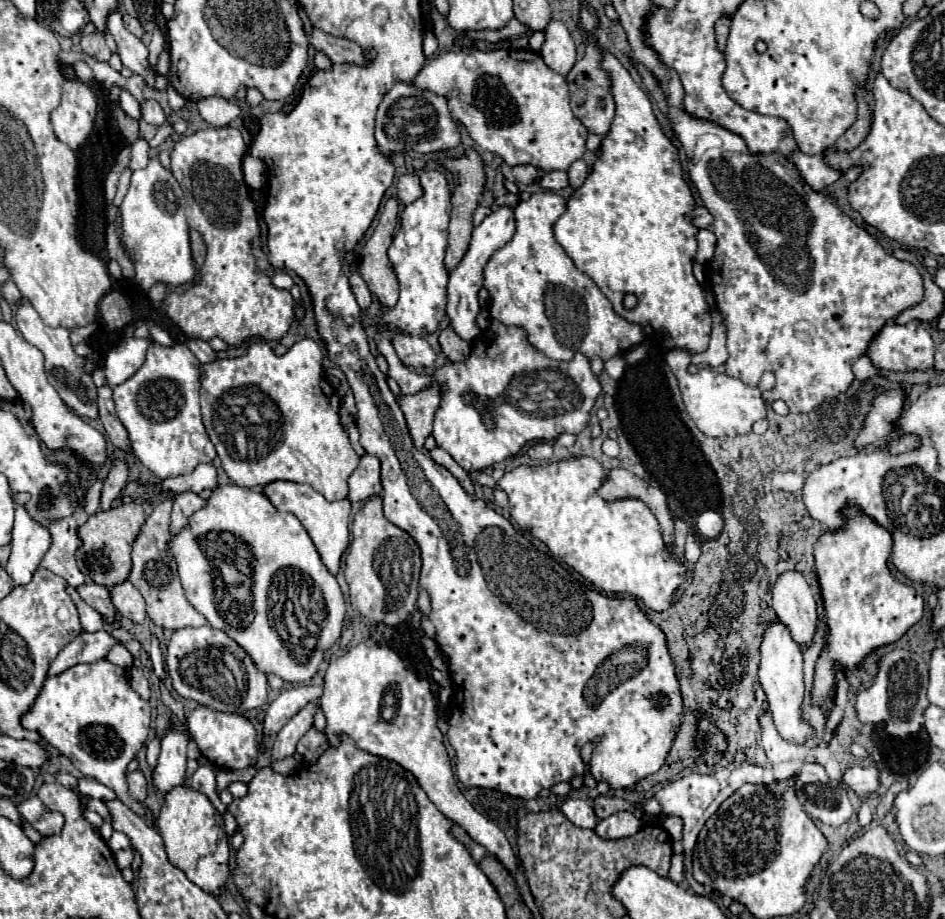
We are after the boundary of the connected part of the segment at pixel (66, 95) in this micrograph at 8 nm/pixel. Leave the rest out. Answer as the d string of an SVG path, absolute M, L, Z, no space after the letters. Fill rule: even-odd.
M67 79L63 83L61 103L51 113L55 135L71 149L77 149L93 131L95 115L97 115L95 93L79 79Z

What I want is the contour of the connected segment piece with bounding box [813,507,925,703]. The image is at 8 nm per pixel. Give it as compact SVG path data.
M849 507L845 517L847 527L843 531L825 533L815 545L815 573L827 623L827 649L819 657L815 673L815 703L821 703L835 685L835 663L843 669L855 669L869 651L897 641L921 619L925 607L921 595L911 585L897 581L887 567L891 533L867 515L861 515L857 507Z

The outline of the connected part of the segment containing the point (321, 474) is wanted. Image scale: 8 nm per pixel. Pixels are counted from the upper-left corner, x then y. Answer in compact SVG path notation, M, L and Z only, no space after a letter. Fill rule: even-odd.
M301 339L297 341L285 355L277 357L273 353L273 349L265 343L265 341L257 341L257 343L251 343L251 347L247 349L247 353L243 357L237 357L237 359L219 359L219 361L213 361L213 363L207 363L203 365L203 377L201 377L201 413L203 413L203 423L205 423L205 429L211 437L211 441L215 443L215 449L217 449L217 455L223 463L223 469L225 473L231 477L231 481L239 487L257 487L257 485L265 485L265 483L271 483L271 481L277 481L277 479L283 479L283 481L295 481L295 483L307 483L311 485L313 489L317 489L321 495L325 495L327 501L339 501L339 499L345 499L347 497L347 481L351 477L351 473L357 469L359 465L359 457L357 453L353 451L351 443L349 443L349 437L347 433L341 429L339 425L339 403L341 403L341 397L337 395L337 391L323 379L323 367L321 367L321 361L323 361L323 355L321 355L321 349L315 341L311 339Z

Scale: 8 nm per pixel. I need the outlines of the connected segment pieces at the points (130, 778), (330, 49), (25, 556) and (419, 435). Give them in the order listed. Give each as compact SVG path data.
M141 771L129 773L129 775L127 775L127 783L129 783L129 793L131 793L137 801L145 801L145 797L147 797L147 781L145 781L143 773L141 773Z
M313 29L309 33L309 45L315 47L317 51L325 53L331 59L331 63L359 63L359 65L365 65L369 59L375 57L373 49L367 55L363 55L361 47L355 45L353 41L323 33L321 29Z
M29 495L17 497L17 511L15 511L15 525L13 525L13 539L11 539L11 555L5 565L7 575L15 585L27 585L37 571L45 551L51 545L49 531L35 523L23 503L29 499Z
M431 385L429 389L423 389L421 393L405 395L399 399L399 407L407 419L407 429L419 451L423 451L423 443L431 433L431 427L433 427L431 423L433 423L437 405L439 405L437 385Z

